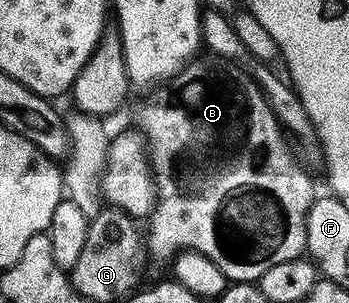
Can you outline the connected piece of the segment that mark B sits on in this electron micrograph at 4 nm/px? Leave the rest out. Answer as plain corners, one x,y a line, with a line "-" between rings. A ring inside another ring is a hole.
193,60
167,83
153,88
147,94
149,97
145,99
144,106
140,109
138,128
144,134
148,146
148,159
156,186
156,199
146,221
148,224
148,229
146,225
146,249
151,256
153,253
156,257
168,257
168,259
175,258
176,254
183,250
193,249
196,253
206,255
206,259
210,259
210,263
217,265
227,275
229,282
256,283
259,282
262,275
266,275
266,271
270,271
270,267
275,267
278,263
286,263
295,257
305,256
308,248
306,215
318,196
318,190
316,190
315,183
312,182
311,175
296,162
296,157
292,154
293,146
290,144
289,134
280,124
276,113
272,110
271,103
264,97
264,93
256,81
247,72
244,74
239,69
241,66
231,60
200,60

